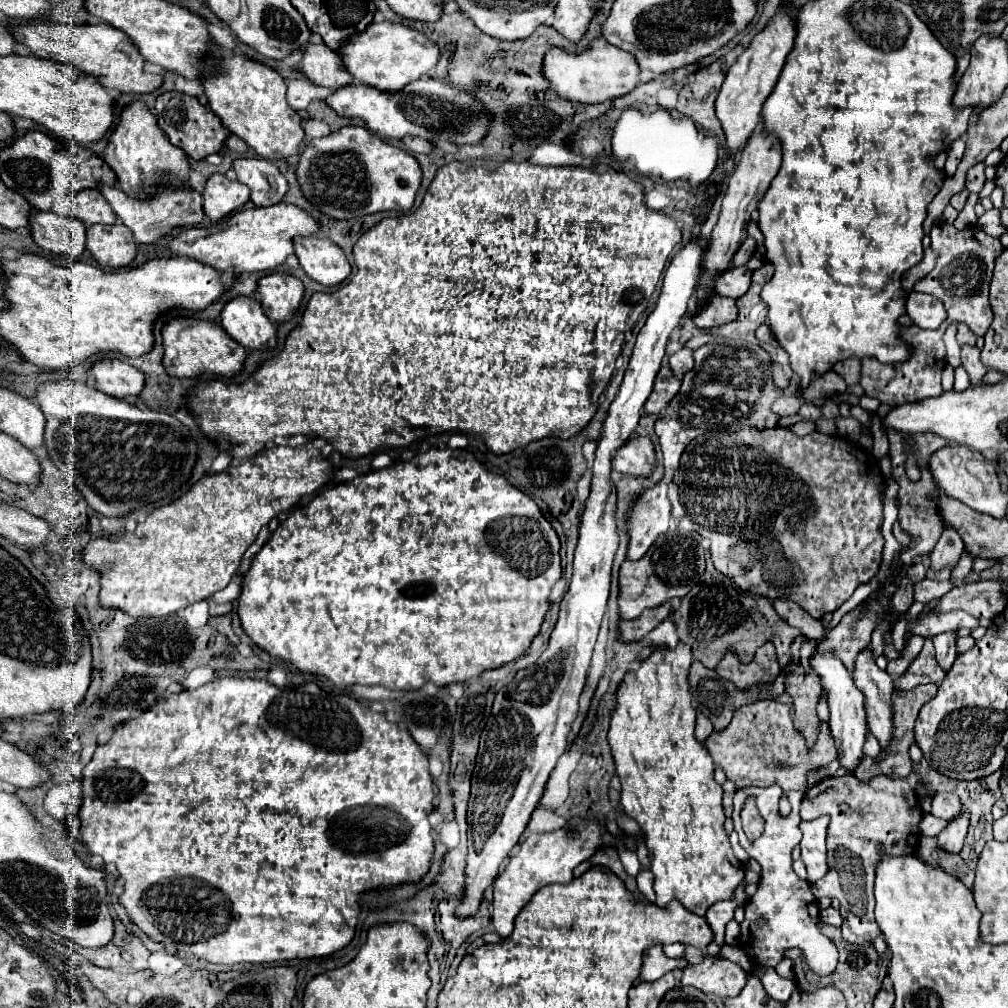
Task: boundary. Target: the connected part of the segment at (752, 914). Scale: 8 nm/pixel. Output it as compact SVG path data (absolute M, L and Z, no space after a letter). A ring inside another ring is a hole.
M749 786L749 788L739 788L733 798L733 820L735 820L735 830L739 834L739 844L745 848L745 852L751 858L755 858L761 864L761 878L759 878L757 892L745 906L745 920L741 922L739 946L747 952L749 960L753 960L761 968L775 968L783 960L787 948L801 948L801 950L809 950L809 954L813 954L813 956L829 958L829 962L833 962L833 970L835 970L837 948L819 930L819 908L817 908L815 896L811 892L811 886L805 880L801 880L791 868L791 850L801 840L799 804L801 804L803 794L795 794L795 792L787 794L789 804L791 804L791 814L785 818L779 814L781 796L783 796L783 790L779 790L779 786L769 786L769 788ZM749 794L753 794L757 798L759 814L765 820L763 834L753 842L747 840L745 832L741 830L741 818L739 818L743 800ZM759 916L767 918L769 922L765 926L757 926L755 920Z

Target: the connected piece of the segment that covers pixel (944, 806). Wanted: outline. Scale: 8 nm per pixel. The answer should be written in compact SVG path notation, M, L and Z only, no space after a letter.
M937 792L931 798L931 814L943 820L951 820L961 810L961 800L949 792Z

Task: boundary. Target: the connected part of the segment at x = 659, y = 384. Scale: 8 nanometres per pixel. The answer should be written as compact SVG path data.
M661 366L659 374L655 378L655 384L653 384L653 392L651 392L651 396L647 398L647 402L643 406L645 412L659 414L669 404L669 400L677 394L679 386L681 386L681 382L675 380L671 368L669 366Z

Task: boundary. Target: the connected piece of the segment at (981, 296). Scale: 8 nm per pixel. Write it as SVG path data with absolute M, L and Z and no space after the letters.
M939 222L931 230L931 248L937 252L935 268L913 288L917 292L939 296L947 310L947 318L953 322L967 322L977 336L983 336L993 322L989 306L989 278L993 262L999 256L999 250L1003 250L1001 242L977 226L957 230L953 224Z

